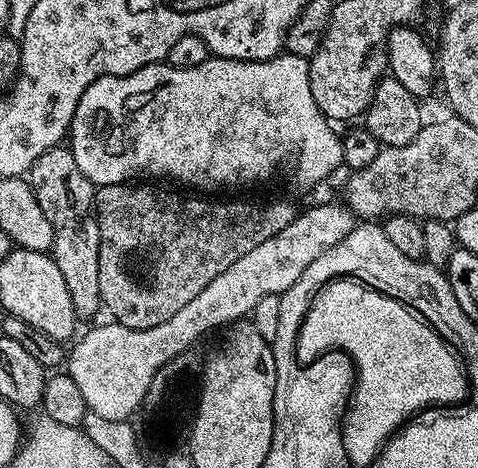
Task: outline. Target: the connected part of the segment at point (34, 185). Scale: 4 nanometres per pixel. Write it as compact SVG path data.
M66 145L44 152L30 167L28 182L40 208L44 209L52 223L52 257L56 261L56 269L60 269L64 277L64 285L68 285L72 309L79 321L86 321L103 310L100 297L100 225L94 201L95 185L84 177L84 173L80 173L80 165L76 165L76 157Z

